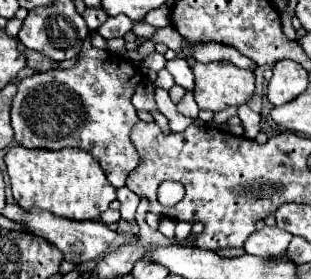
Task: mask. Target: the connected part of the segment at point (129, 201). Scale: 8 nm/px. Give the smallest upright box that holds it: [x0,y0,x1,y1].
[116,186,140,220]

